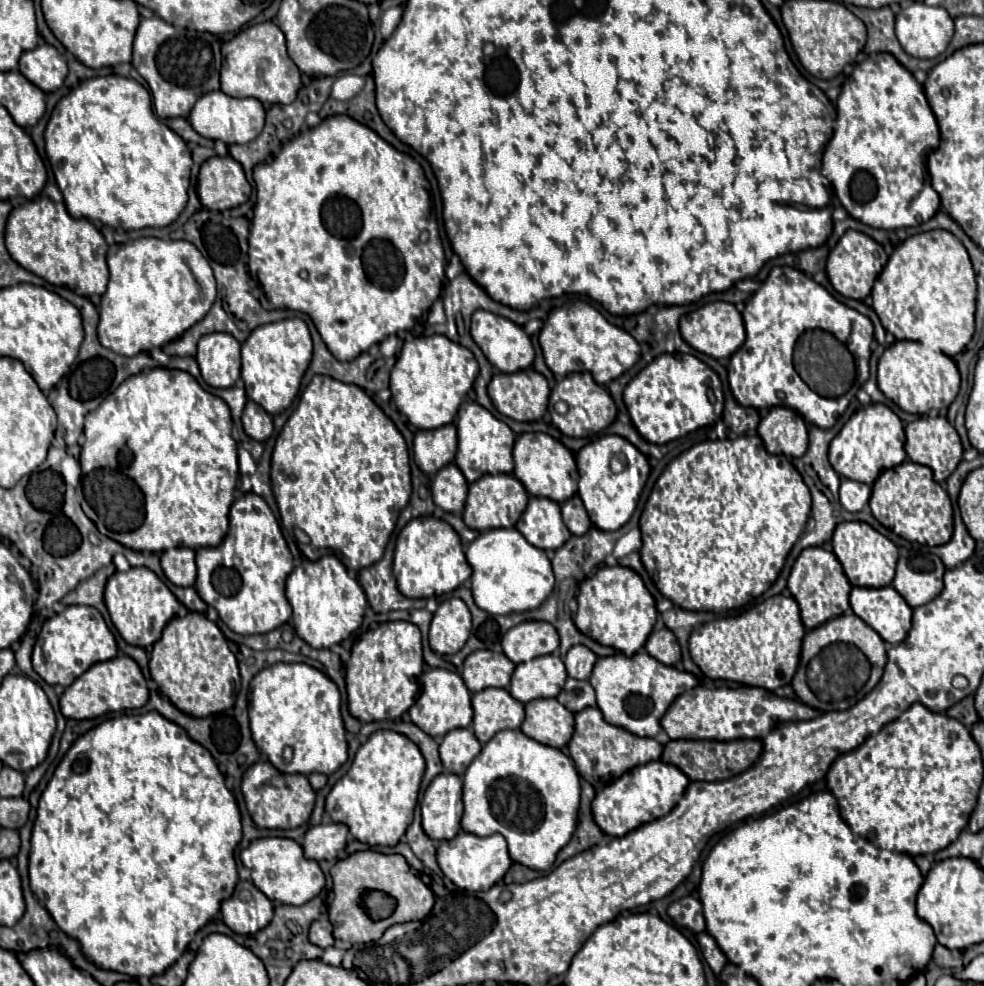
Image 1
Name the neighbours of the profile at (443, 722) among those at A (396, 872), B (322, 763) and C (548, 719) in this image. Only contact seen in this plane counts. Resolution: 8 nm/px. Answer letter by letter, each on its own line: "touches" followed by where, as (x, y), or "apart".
A: apart
B: apart
C: apart

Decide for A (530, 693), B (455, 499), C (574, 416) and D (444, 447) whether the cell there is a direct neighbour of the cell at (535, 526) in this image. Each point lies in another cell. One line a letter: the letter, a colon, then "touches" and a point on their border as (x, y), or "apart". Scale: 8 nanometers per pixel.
A: apart
B: apart
C: apart
D: apart

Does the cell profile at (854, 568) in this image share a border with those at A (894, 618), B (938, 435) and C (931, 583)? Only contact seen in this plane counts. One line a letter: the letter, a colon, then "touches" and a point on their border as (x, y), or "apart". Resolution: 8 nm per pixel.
A: touches (871, 587)
B: apart
C: touches (896, 566)

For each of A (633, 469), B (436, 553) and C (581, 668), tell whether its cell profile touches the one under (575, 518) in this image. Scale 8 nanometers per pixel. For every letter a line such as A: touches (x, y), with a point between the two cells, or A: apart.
A: touches (585, 509)
B: apart
C: apart

